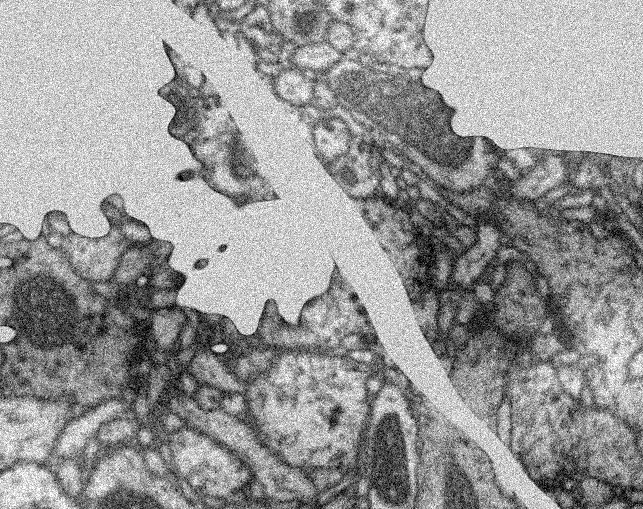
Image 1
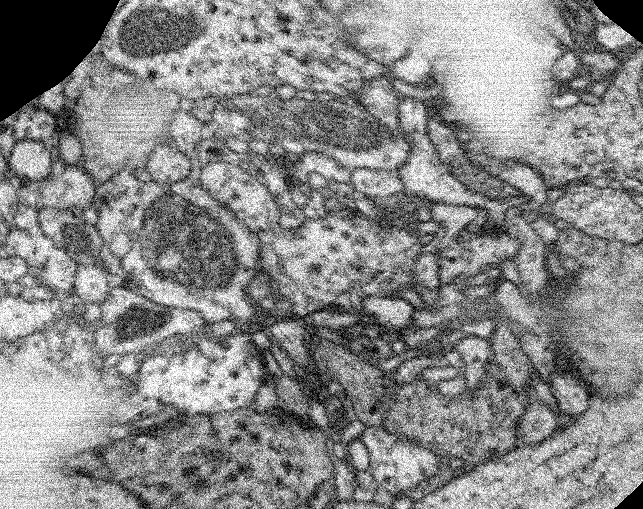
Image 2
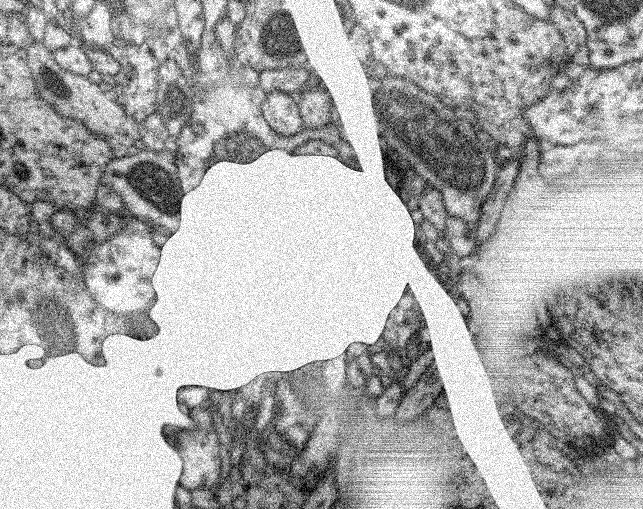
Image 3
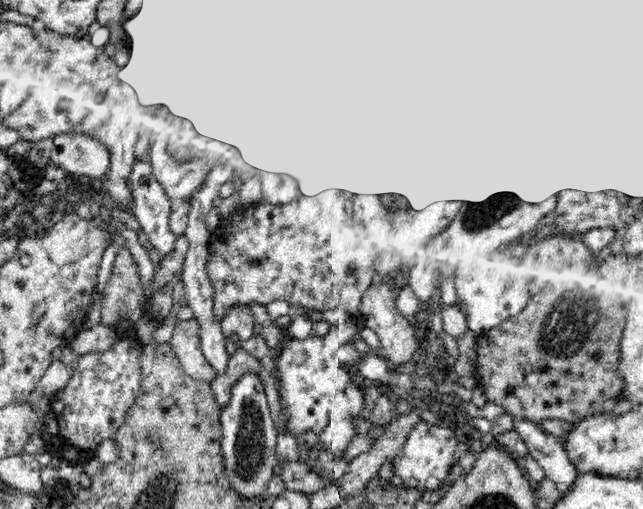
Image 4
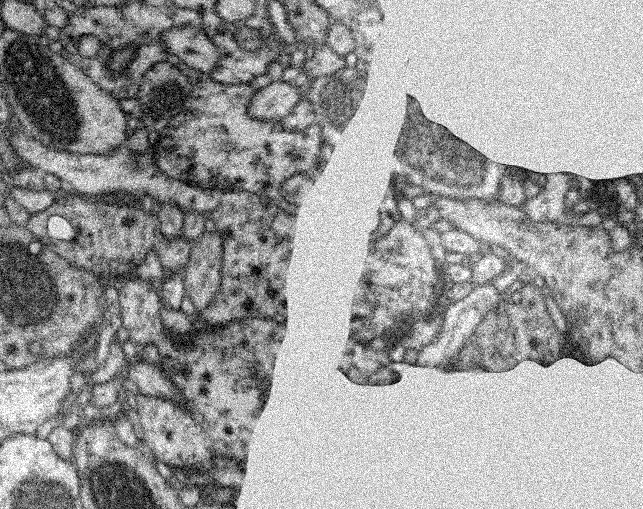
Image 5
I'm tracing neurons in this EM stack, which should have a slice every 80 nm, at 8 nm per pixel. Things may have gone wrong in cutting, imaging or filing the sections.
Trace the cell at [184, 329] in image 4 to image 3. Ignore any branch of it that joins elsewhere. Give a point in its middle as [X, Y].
[417, 400]

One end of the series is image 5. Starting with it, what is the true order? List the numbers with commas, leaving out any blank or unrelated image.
5, 1, 4, 3, 2

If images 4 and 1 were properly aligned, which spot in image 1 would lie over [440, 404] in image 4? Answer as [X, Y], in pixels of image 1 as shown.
[186, 406]

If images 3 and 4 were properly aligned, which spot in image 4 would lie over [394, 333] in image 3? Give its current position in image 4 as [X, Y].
[224, 296]

